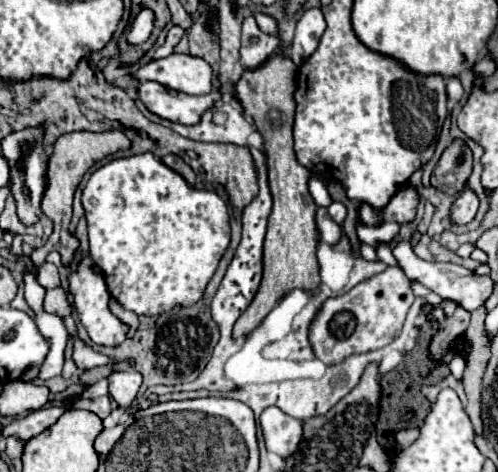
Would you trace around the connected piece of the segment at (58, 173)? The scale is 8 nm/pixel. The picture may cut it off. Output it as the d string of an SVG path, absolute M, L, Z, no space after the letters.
M111 130L111 132L71 132L55 140L51 152L49 152L49 166L45 174L45 198L41 200L41 210L43 214L53 222L55 232L51 234L47 242L40 248L35 249L30 255L31 260L40 268L46 262L46 256L57 249L61 254L62 262L65 267L70 268L75 263L75 255L80 248L79 240L69 234L69 222L71 222L71 202L75 188L79 186L83 174L101 158L115 154L119 150L129 150L131 142L121 130Z

